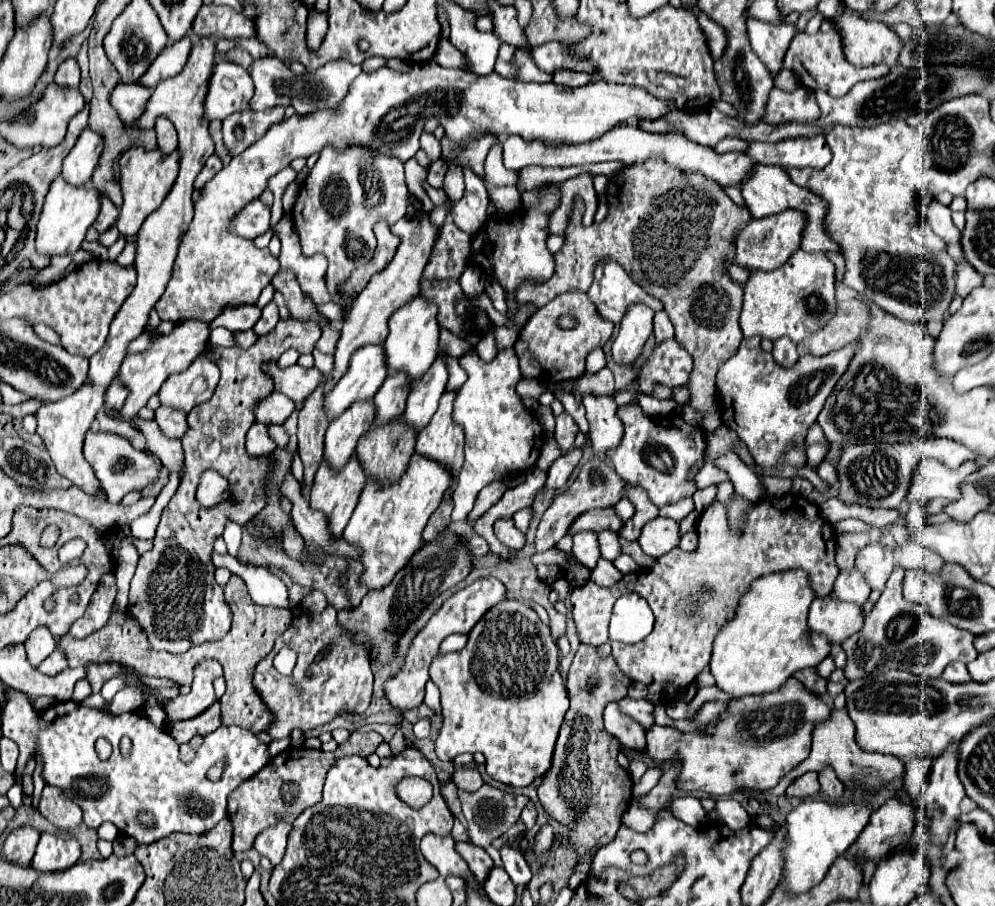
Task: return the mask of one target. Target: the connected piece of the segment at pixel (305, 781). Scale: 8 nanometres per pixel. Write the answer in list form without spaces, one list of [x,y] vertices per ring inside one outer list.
[[[352,732],[350,738],[344,744],[340,744],[338,750],[334,752],[310,750],[310,748],[288,748],[282,754],[270,758],[270,762],[258,774],[242,782],[228,796],[228,818],[234,826],[234,838],[232,838],[234,854],[250,850],[260,830],[266,830],[268,826],[274,826],[276,822],[292,824],[296,820],[296,814],[320,802],[328,768],[332,766],[336,758],[350,756],[350,754],[358,754],[366,758],[372,752],[376,752],[380,742],[382,742],[382,736],[378,732]]]

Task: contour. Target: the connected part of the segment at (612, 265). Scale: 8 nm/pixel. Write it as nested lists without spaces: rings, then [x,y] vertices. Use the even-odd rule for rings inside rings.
[[[602,260],[596,270],[594,270],[594,282],[586,296],[592,300],[596,306],[598,314],[614,324],[622,322],[624,312],[628,310],[630,304],[642,302],[650,306],[654,312],[662,310],[662,304],[646,294],[628,274],[620,264],[612,260]]]

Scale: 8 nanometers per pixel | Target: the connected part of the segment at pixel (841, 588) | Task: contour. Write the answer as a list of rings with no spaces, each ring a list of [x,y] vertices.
[[[852,568],[852,570],[840,572],[840,576],[836,578],[832,594],[838,600],[862,606],[870,596],[870,586],[864,582],[864,576],[856,568]]]

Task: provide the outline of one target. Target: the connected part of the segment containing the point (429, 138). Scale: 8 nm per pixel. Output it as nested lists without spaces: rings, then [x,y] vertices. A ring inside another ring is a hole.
[[[422,132],[422,136],[420,136],[420,146],[426,150],[426,154],[428,154],[430,160],[436,162],[436,160],[442,158],[442,146],[440,146],[440,142],[434,138],[434,134]]]

